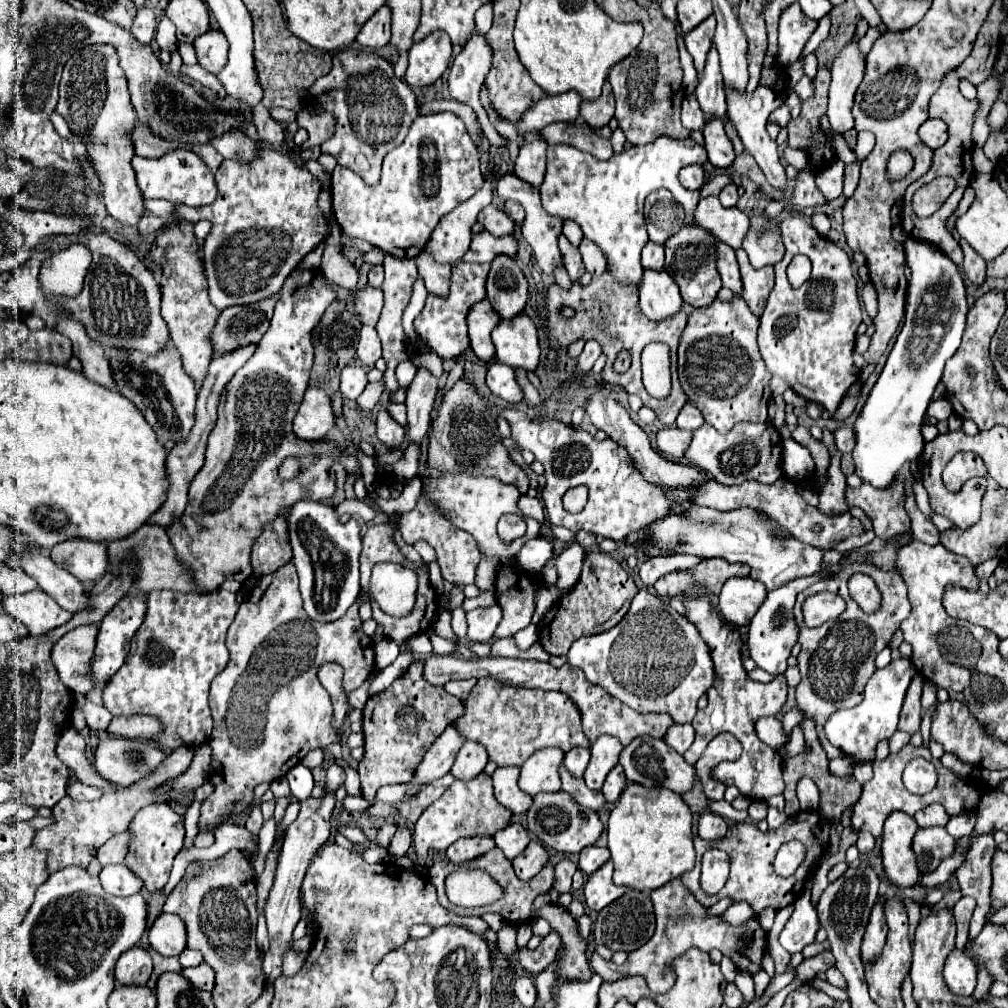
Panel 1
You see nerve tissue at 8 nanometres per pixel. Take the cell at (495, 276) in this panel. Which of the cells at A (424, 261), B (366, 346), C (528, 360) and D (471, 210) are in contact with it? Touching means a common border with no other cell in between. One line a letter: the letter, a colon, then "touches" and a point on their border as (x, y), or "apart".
A: apart
B: apart
C: touches (511, 317)
D: apart

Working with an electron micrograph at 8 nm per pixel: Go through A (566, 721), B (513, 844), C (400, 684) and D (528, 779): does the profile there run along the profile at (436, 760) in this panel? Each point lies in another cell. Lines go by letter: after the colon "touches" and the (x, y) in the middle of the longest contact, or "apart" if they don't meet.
A: touches (459, 731)
B: apart
C: touches (427, 749)
D: apart

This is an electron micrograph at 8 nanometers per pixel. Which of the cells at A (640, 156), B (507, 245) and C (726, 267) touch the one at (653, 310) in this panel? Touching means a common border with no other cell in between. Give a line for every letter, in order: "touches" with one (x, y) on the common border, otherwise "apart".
A: touches (641, 277)
B: apart
C: apart

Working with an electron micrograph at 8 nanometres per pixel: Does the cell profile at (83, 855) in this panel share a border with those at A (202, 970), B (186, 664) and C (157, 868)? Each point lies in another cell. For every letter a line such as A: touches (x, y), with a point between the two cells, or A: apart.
A: apart
B: touches (179, 745)
C: touches (141, 809)

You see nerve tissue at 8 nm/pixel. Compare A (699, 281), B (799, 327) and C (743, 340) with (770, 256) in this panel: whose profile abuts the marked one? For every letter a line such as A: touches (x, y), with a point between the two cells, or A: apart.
A: apart
B: touches (782, 242)
C: apart

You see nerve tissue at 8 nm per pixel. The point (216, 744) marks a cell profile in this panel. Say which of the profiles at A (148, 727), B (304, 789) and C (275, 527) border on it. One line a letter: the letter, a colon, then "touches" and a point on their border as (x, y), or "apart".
A: apart
B: touches (292, 767)
C: touches (275, 571)

